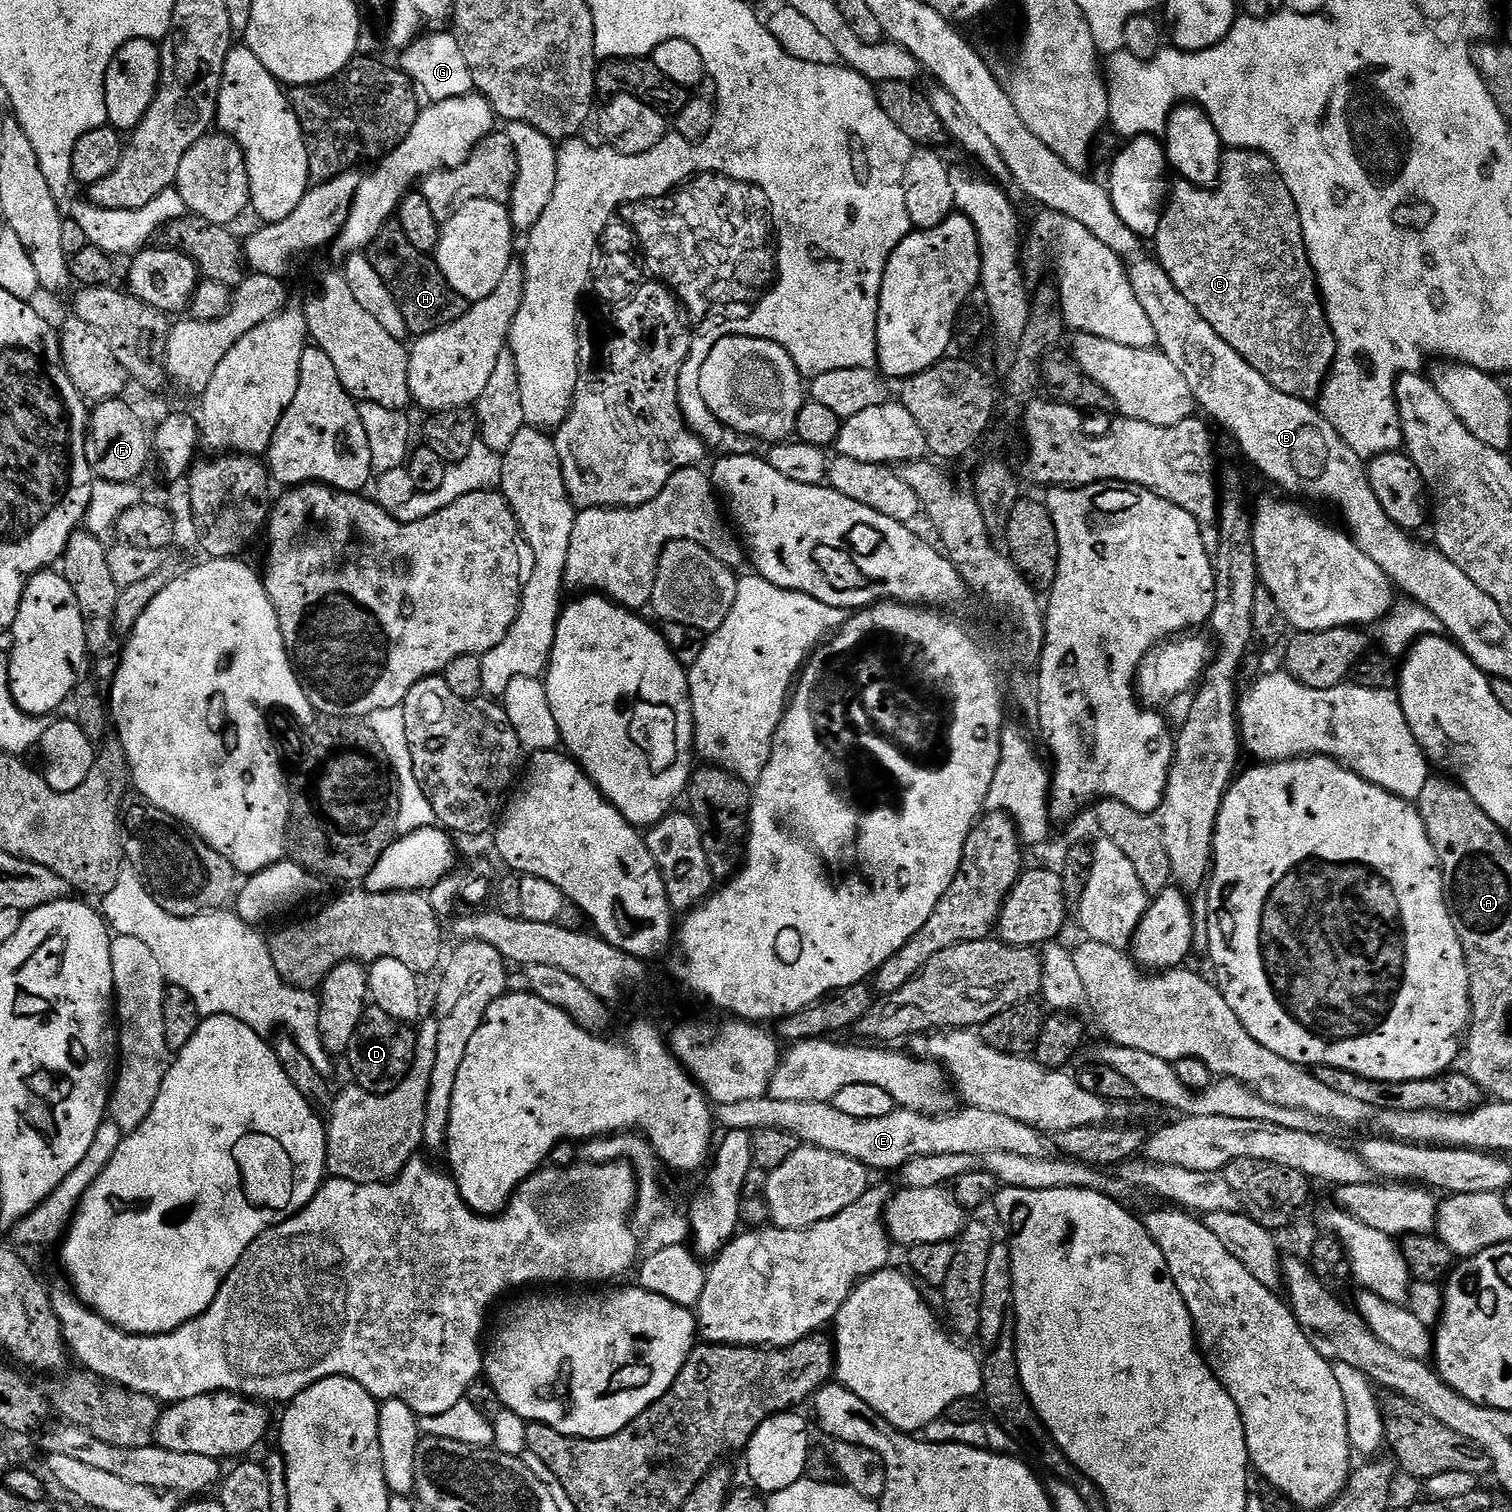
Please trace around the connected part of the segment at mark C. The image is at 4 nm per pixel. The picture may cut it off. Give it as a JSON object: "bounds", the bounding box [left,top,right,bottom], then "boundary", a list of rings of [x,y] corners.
{"bounds":[1154,148,1336,401],"boundary":[[[1234,148],[1221,155],[1220,176],[1211,190],[1197,188],[1188,180],[1177,179],[1175,183],[1176,185],[1173,188],[1171,185],[1167,193],[1164,211],[1160,213],[1158,230],[1154,237],[1157,256],[1155,259],[1160,268],[1168,275],[1170,282],[1174,282],[1182,298],[1186,298],[1186,302],[1190,302],[1190,306],[1198,310],[1198,314],[1214,330],[1214,334],[1218,334],[1218,338],[1222,338],[1222,342],[1226,342],[1226,346],[1234,349],[1253,370],[1262,374],[1262,378],[1266,378],[1266,382],[1270,382],[1274,390],[1282,390],[1282,394],[1290,394],[1299,400],[1315,401],[1330,371],[1332,358],[1336,353],[1336,344],[1332,340],[1332,331],[1328,319],[1324,317],[1324,306],[1318,295],[1312,268],[1308,264],[1308,252],[1304,249],[1304,235],[1298,206],[1290,190],[1286,190],[1286,182],[1282,182],[1274,162],[1270,162],[1270,158],[1266,158],[1261,152],[1247,152],[1244,148]]]}

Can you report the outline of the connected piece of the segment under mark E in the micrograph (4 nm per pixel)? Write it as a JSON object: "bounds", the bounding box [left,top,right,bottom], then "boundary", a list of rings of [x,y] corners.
{"bounds":[714,1096,1050,1172],"boundary":[[[771,1096],[762,1098],[749,1098],[747,1102],[730,1102],[721,1104],[715,1109],[714,1120],[717,1125],[727,1131],[742,1130],[748,1133],[773,1128],[788,1132],[796,1137],[797,1141],[805,1145],[830,1150],[842,1154],[846,1158],[854,1158],[862,1162],[869,1170],[876,1168],[884,1172],[887,1168],[899,1170],[906,1162],[923,1156],[934,1154],[970,1154],[984,1155],[990,1152],[998,1154],[1020,1154],[1025,1158],[1038,1158],[1044,1156],[1050,1148],[1046,1141],[1045,1133],[1039,1132],[1037,1128],[1031,1128],[1026,1122],[1014,1122],[1014,1118],[1006,1118],[1006,1114],[994,1114],[990,1110],[981,1108],[961,1107],[959,1110],[945,1112],[939,1116],[928,1116],[925,1112],[912,1112],[908,1108],[897,1107],[886,1118],[850,1118],[850,1114],[842,1114],[830,1104],[822,1102],[778,1102]]]}

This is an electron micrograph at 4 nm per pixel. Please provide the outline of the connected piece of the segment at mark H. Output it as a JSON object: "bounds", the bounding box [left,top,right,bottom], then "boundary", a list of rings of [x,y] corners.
{"bounds":[366,223,469,337],"boundary":[[[398,223],[385,224],[374,242],[368,245],[366,255],[374,270],[378,270],[382,282],[386,282],[390,294],[394,294],[394,302],[398,302],[398,310],[402,312],[402,318],[406,318],[406,326],[413,337],[430,334],[468,312],[469,301],[450,287],[431,255],[420,253],[410,244]]]}

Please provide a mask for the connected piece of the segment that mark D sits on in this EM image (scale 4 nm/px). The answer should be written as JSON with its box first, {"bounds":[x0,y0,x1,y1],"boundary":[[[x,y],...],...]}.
{"bounds":[346,1006,417,1093],"boundary":[[[369,1006],[364,1010],[354,1038],[346,1053],[346,1061],[352,1067],[355,1087],[367,1088],[369,1092],[381,1093],[389,1091],[394,1082],[403,1080],[404,1073],[412,1065],[416,1053],[417,1029],[411,1023],[390,1018],[386,1010]]]}

